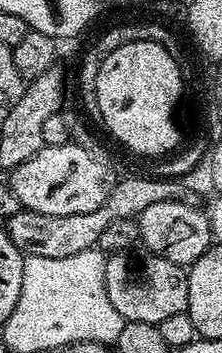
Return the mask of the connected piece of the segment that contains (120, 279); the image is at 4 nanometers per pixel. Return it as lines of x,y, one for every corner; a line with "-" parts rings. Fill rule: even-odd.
112,253
104,264
104,280
106,293
110,297
110,305
118,309
125,321
146,321
159,325
173,313
188,310
188,272
174,261
166,261
166,257
139,253

